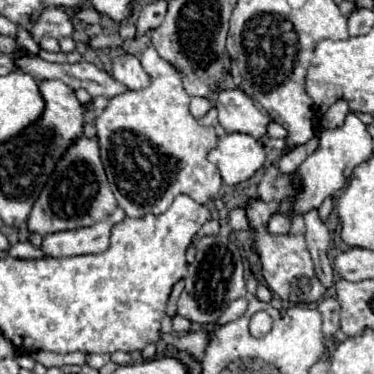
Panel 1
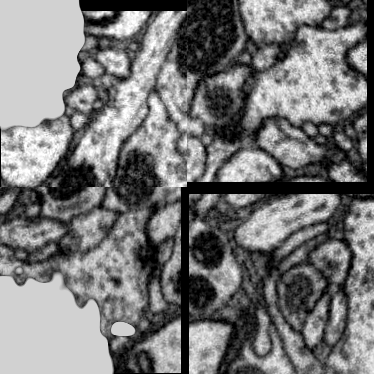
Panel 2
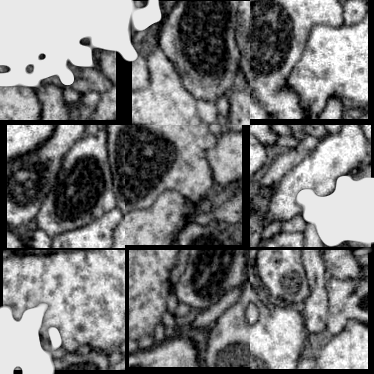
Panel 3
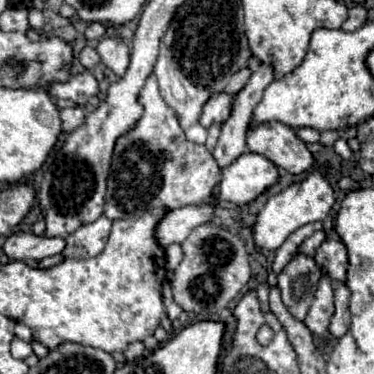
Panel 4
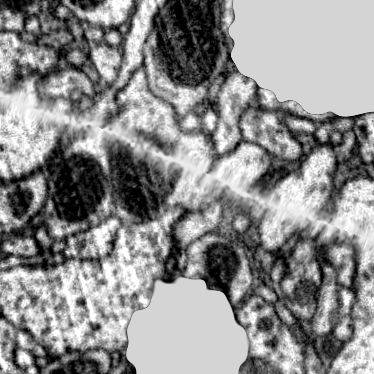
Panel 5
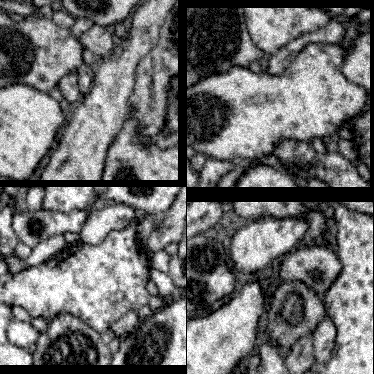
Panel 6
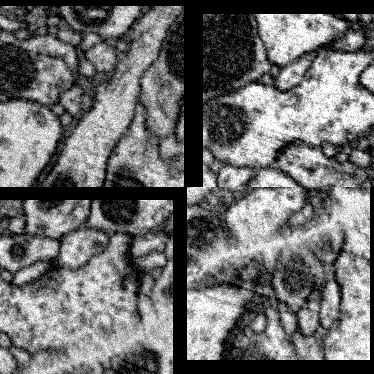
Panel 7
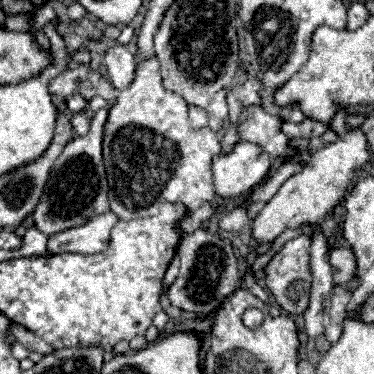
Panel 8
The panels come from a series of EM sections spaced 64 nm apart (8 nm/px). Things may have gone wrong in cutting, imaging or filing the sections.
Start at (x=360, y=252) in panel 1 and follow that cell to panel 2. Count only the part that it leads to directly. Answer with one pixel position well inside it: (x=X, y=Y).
(x=333, y=257)

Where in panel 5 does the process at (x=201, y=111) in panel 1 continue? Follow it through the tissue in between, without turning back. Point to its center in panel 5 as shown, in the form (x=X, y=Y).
(x=192, y=123)

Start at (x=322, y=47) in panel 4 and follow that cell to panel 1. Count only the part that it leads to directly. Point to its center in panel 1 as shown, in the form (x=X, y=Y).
(x=353, y=71)

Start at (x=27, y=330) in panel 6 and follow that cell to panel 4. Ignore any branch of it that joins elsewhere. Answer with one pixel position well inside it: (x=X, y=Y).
(x=22, y=349)

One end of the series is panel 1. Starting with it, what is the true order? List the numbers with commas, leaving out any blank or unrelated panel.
1, 3, 8, 5, 4, 2, 7, 6

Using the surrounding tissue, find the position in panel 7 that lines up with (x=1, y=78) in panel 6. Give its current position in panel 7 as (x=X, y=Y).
(x=3, y=93)

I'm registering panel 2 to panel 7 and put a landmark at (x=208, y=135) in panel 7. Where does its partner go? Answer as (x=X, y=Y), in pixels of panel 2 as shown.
(x=196, y=110)

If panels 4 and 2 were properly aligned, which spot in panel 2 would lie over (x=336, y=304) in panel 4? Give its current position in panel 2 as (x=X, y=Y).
(x=335, y=310)

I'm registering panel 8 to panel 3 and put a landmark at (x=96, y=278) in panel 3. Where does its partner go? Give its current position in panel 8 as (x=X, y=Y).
(x=92, y=281)

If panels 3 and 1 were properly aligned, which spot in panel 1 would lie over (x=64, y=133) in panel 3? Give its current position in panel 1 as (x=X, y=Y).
(x=56, y=125)

